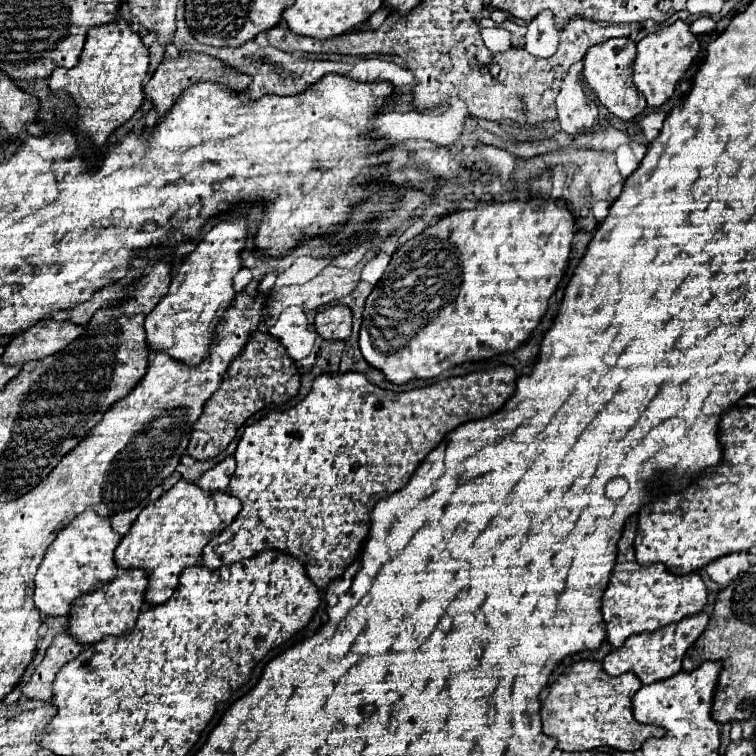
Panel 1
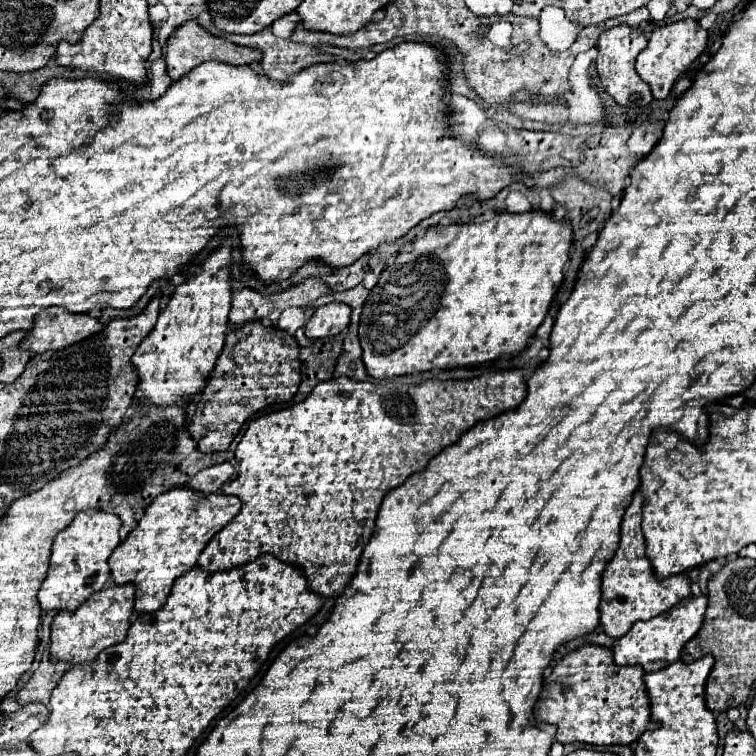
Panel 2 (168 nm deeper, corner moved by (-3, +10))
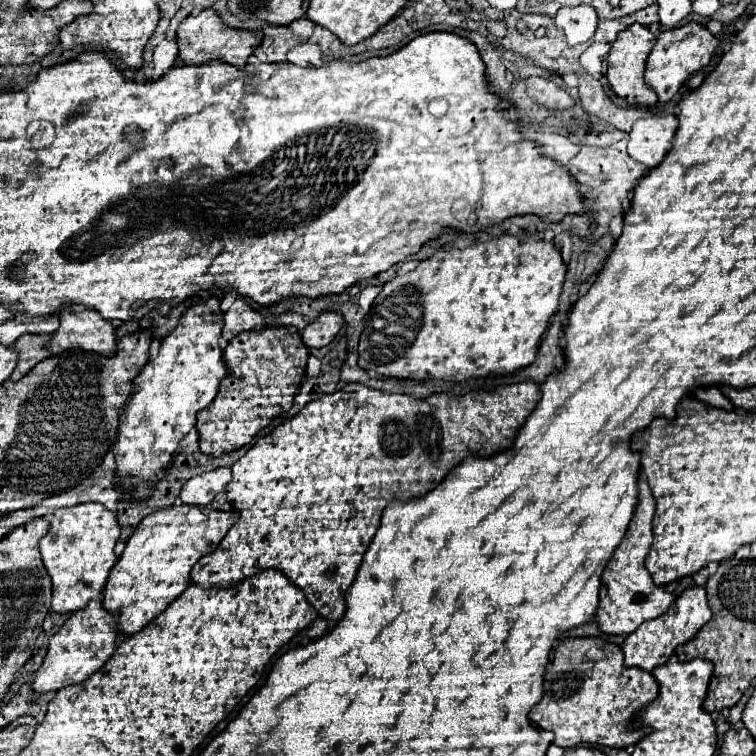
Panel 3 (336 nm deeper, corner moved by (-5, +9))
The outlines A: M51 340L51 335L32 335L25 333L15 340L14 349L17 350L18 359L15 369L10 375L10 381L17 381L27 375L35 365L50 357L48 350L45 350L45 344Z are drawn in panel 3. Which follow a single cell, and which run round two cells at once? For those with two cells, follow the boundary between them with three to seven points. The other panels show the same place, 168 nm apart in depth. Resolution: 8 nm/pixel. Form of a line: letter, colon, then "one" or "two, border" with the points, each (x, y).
A: one

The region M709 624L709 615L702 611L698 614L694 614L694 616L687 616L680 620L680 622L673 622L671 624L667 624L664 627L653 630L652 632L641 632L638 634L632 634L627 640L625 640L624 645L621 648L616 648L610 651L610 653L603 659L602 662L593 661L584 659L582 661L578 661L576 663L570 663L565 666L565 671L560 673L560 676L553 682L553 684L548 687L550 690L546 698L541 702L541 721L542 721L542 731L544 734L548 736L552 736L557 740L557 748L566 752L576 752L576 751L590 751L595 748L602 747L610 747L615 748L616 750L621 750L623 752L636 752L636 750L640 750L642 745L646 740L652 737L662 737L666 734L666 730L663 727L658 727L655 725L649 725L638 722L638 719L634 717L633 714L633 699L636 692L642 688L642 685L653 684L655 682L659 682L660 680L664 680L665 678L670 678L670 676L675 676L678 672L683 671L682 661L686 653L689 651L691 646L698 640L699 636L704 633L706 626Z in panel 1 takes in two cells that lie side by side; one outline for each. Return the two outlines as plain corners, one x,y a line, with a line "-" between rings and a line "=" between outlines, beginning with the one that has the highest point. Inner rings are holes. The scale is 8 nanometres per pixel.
702,611
694,616
687,616
680,622
673,622
652,632
632,634
621,648
616,648
603,659
601,664
605,673
619,676
626,672
633,672
642,685
653,684
675,676
683,671
682,661
691,646
704,633
709,624
709,615
=
588,659
570,663
565,669
548,687
550,694
541,702
542,731
556,738
560,750
590,751
608,746
634,753
646,740
666,734
663,727
640,723
634,717
633,699
642,684
633,672
610,676
601,662

